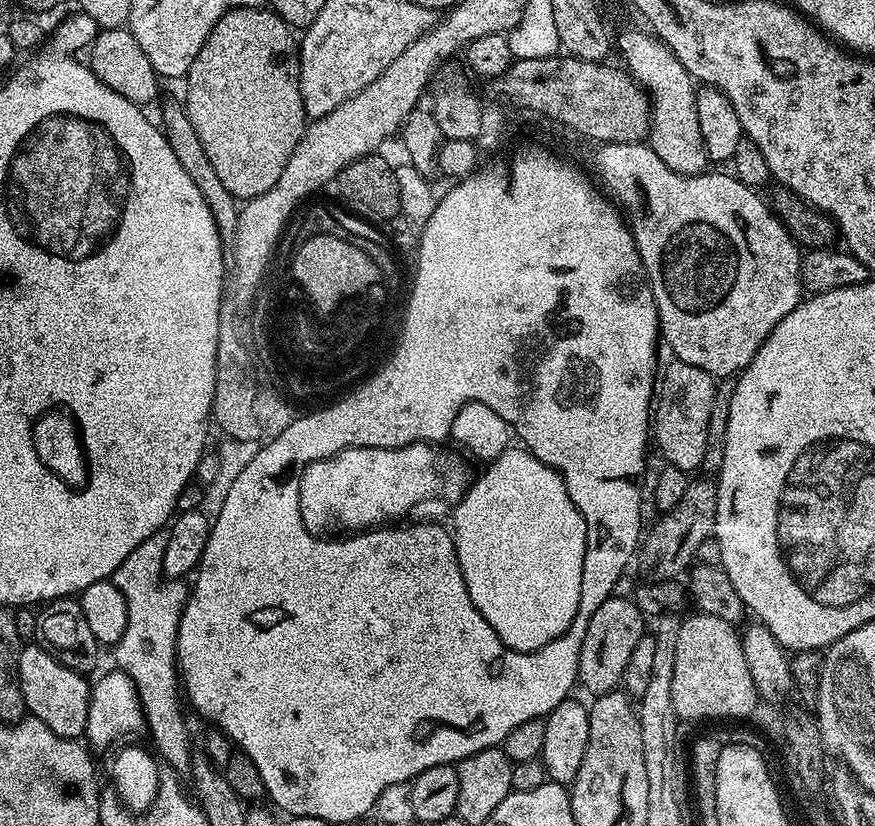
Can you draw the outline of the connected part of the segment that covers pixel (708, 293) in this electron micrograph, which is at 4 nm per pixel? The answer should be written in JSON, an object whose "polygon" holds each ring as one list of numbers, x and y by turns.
{"polygon":[[644,142,600,144,597,149,599,183,622,206,630,221,632,237,654,294,663,343,668,343,675,359,690,362,690,366,698,366,698,370,706,370,714,378,732,378,743,372,774,326,800,305,802,252,792,233,769,205,760,201,759,191,747,188,727,171,705,170,698,176,674,174]]}

